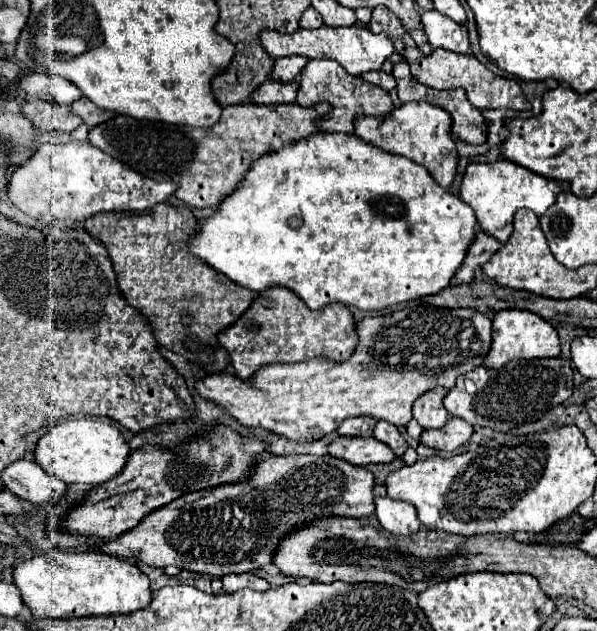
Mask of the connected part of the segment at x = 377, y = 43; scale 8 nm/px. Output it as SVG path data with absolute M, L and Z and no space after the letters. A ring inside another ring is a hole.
M322 26L318 30L298 30L296 34L276 34L272 30L260 34L262 46L272 58L284 56L306 56L306 58L330 58L336 60L348 74L362 76L370 70L380 70L384 60L394 54L394 46L386 34L372 34L368 28L352 26L352 28L328 28Z

